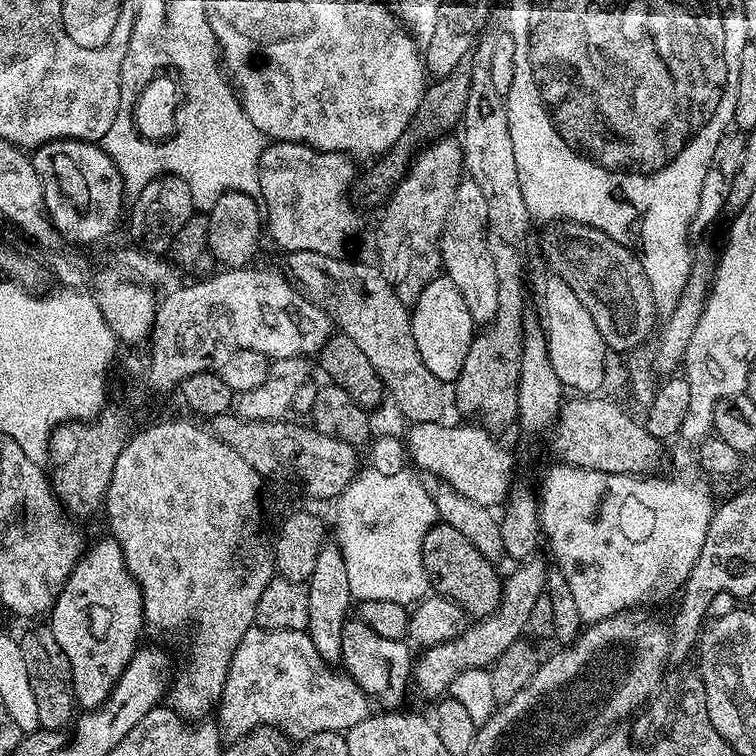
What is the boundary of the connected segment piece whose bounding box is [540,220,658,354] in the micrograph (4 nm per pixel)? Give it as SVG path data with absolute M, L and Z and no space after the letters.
M573 220L552 222L545 228L548 229L540 240L540 248L551 271L564 279L579 301L585 304L607 347L613 353L623 354L641 347L648 331L657 327L658 313L652 287L636 253L602 234L602 230Z

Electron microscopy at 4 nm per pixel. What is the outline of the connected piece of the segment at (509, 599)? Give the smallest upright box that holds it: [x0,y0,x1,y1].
[414,554,550,697]

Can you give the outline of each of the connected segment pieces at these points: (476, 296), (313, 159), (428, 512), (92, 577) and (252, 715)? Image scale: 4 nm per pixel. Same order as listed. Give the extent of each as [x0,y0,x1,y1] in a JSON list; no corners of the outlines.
[[440,178,498,326],[260,143,360,257],[334,436,438,606],[50,538,145,710],[218,626,370,742]]

